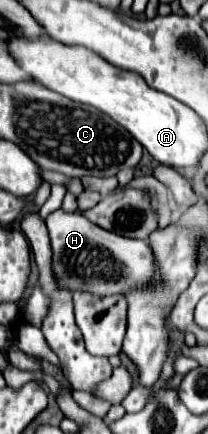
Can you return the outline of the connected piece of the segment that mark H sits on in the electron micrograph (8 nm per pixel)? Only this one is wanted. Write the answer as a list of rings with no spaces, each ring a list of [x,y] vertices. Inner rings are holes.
[[[55,210],[45,218],[49,228],[51,246],[53,246],[53,272],[59,286],[75,290],[93,292],[99,296],[125,294],[133,286],[149,284],[157,278],[155,258],[145,240],[123,238],[113,232],[99,228],[81,212],[67,214],[63,210]]]

